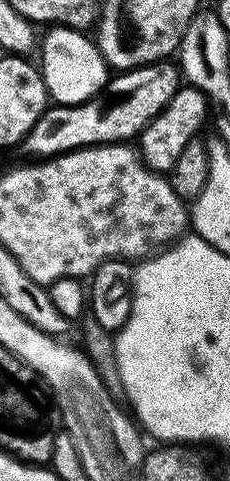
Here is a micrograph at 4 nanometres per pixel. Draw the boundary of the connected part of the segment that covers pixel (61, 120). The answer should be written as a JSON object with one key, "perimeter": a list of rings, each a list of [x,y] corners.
{"perimeter":[[[170,62],[145,64],[139,68],[131,68],[129,72],[118,72],[111,75],[106,81],[105,88],[98,95],[83,104],[60,104],[47,107],[46,113],[32,126],[24,141],[24,148],[31,152],[34,158],[49,158],[60,156],[63,152],[75,152],[77,148],[95,148],[97,144],[121,144],[133,141],[142,135],[142,132],[168,106],[170,99],[177,94],[180,87],[180,72]]]}

